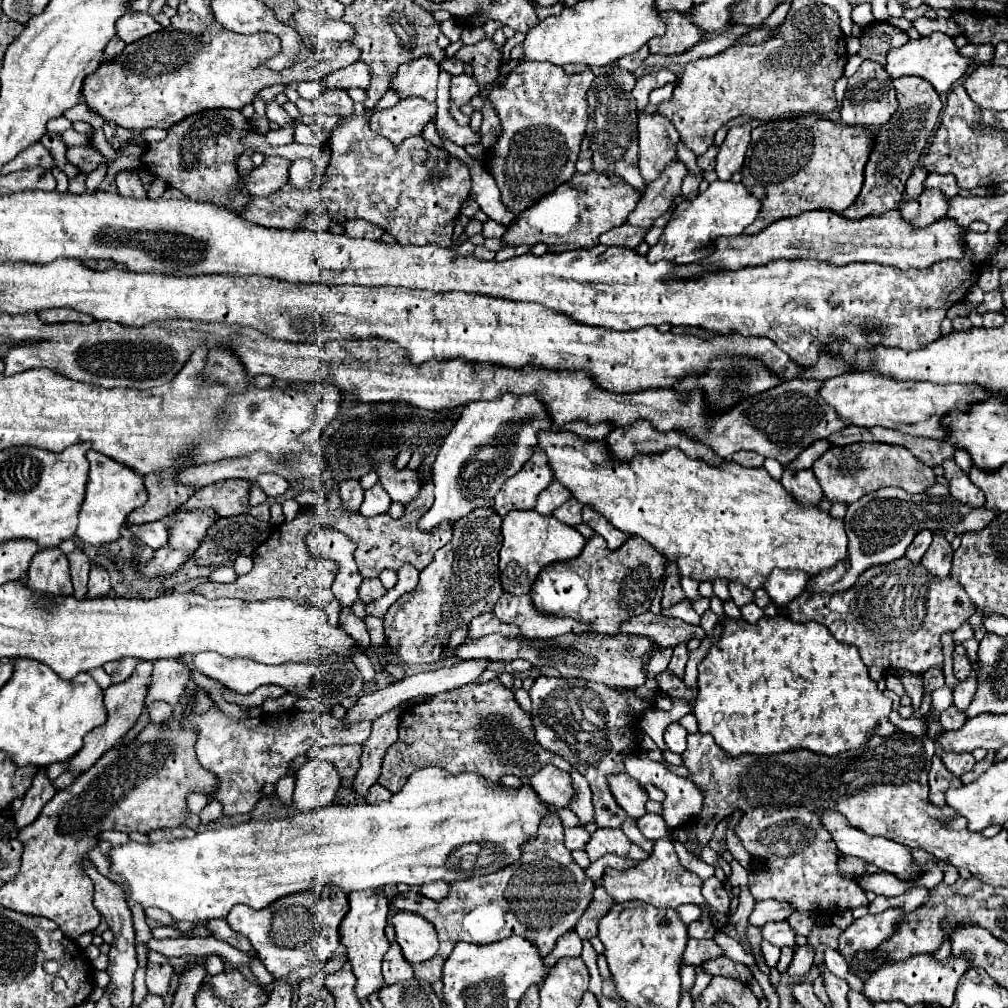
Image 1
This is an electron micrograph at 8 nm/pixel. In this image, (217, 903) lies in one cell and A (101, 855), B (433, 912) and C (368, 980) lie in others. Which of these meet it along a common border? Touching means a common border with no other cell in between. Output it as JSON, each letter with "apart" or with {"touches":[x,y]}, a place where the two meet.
{"A":{"touches":[110,861]},"B":{"touches":[509,865]},"C":{"touches":[361,890]}}

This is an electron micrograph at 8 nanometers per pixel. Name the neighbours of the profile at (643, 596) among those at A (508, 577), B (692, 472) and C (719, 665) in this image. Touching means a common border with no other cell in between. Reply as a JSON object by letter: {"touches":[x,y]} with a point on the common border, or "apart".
{"A":{"touches":[578,554]},"B":{"touches":[650,545]},"C":"apart"}

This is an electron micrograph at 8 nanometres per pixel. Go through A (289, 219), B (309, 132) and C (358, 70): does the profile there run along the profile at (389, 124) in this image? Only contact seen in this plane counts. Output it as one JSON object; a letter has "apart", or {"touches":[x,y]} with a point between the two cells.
{"A":{"touches":[386,137]},"B":"apart","C":"apart"}

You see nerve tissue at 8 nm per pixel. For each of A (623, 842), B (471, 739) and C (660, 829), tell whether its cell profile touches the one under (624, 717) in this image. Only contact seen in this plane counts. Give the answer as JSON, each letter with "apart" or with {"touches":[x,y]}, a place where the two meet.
{"A":{"touches":[627,836]},"B":{"touches":[546,748]},"C":{"touches":[642,832]}}

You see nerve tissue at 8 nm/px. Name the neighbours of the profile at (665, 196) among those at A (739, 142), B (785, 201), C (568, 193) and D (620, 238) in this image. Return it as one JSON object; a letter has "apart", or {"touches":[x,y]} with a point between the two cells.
{"A":"apart","B":"apart","C":{"touches":[634,207]},"D":{"touches":[637,225]}}

